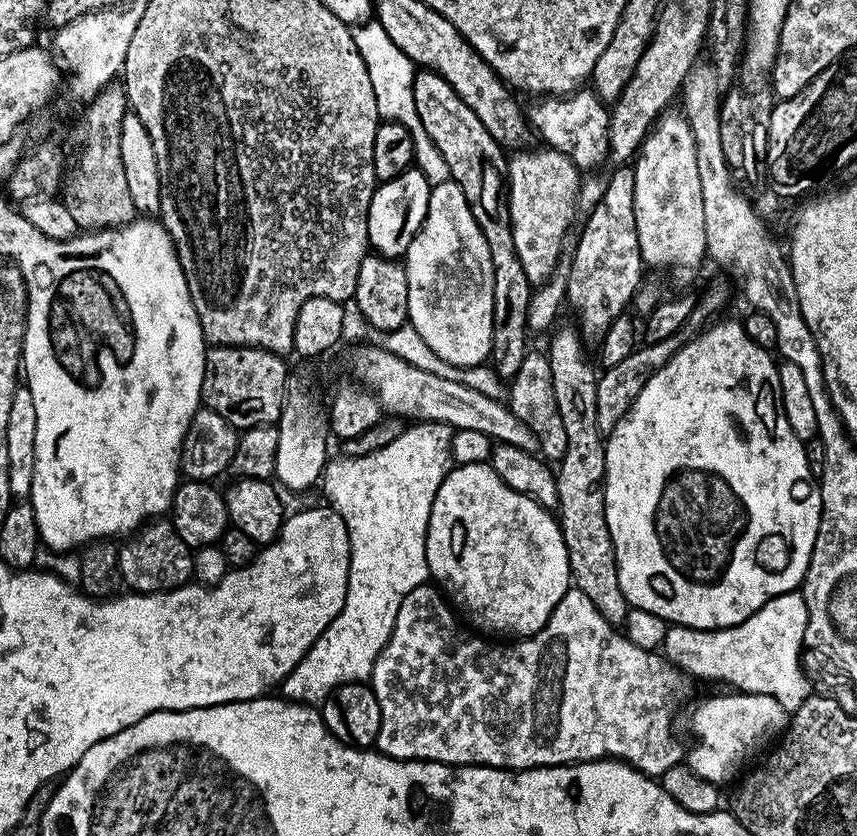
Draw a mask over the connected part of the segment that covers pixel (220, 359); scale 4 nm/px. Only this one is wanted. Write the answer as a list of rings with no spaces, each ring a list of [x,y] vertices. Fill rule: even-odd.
[[[209,347],[204,353],[204,373],[200,391],[203,407],[214,410],[214,414],[222,414],[222,418],[226,418],[226,422],[230,422],[237,430],[276,424],[284,409],[284,398],[288,391],[290,368],[284,365],[284,360],[283,355],[261,348]]]

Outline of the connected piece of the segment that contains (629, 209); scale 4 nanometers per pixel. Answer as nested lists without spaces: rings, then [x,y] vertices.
[[[620,166],[613,176],[607,177],[606,194],[602,194],[602,202],[587,213],[584,229],[580,232],[580,241],[572,252],[572,265],[566,268],[568,273],[567,307],[576,311],[575,323],[585,341],[603,340],[606,330],[614,322],[614,318],[625,315],[629,311],[635,292],[645,279],[646,265],[638,246],[638,230],[634,222],[634,167]]]

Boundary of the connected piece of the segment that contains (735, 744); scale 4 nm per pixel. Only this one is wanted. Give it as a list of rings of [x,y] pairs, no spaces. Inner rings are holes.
[[[741,692],[739,694],[728,695],[732,696],[712,696],[709,700],[702,701],[693,710],[692,732],[696,735],[696,740],[700,744],[694,745],[692,753],[689,756],[687,753],[686,756],[688,767],[694,770],[694,774],[698,774],[698,778],[706,778],[706,782],[717,786],[724,786],[727,780],[733,779],[732,781],[735,781],[741,775],[740,767],[751,756],[757,755],[756,757],[759,757],[783,733],[790,719],[789,713],[785,712],[784,708],[772,696],[754,694],[753,692]]]

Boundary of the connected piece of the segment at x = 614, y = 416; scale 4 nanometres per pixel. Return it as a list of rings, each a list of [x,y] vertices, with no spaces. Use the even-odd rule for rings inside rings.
[[[720,280],[714,281],[704,293],[699,293],[690,318],[681,326],[677,335],[662,338],[662,342],[638,346],[630,354],[630,358],[622,358],[622,362],[618,362],[618,366],[604,368],[599,373],[596,389],[598,390],[598,430],[600,432],[607,434],[614,430],[614,426],[630,410],[634,398],[638,398],[642,386],[646,386],[648,379],[658,370],[662,370],[662,366],[666,366],[666,362],[670,362],[670,358],[674,358],[674,354],[681,346],[701,331],[713,317],[720,314],[715,314],[715,312],[722,311],[727,300],[727,286]]]

